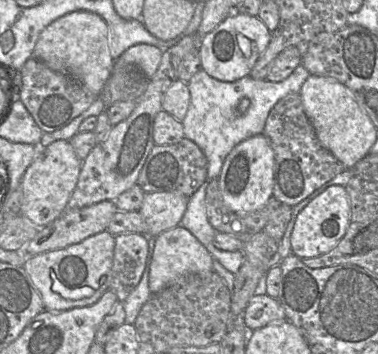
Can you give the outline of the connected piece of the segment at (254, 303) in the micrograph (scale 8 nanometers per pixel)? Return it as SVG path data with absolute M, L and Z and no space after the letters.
M254 294L249 299L242 315L242 321L250 330L284 319L286 319L286 315L281 303L267 294Z

